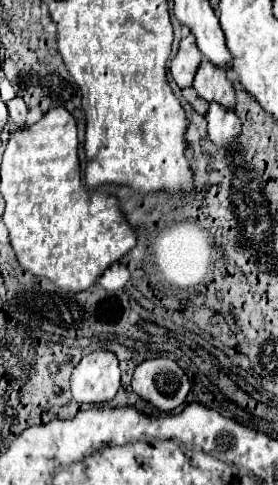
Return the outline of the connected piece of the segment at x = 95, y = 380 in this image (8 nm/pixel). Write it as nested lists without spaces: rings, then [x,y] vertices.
[[[94,351],[86,355],[70,377],[72,399],[78,403],[104,403],[120,389],[118,359],[110,351]]]

